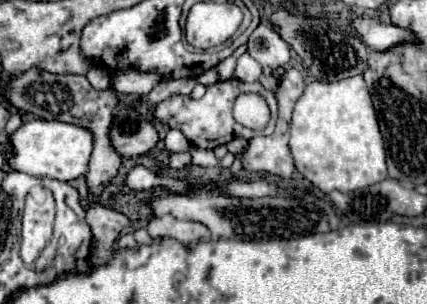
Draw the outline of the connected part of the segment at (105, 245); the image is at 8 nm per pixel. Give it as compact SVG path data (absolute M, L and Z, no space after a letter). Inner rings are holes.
M90 204L86 218L88 218L88 224L94 234L92 264L100 266L110 260L112 246L118 240L122 228L126 228L130 224L130 220L126 216L120 216L114 210L104 208L102 204Z

